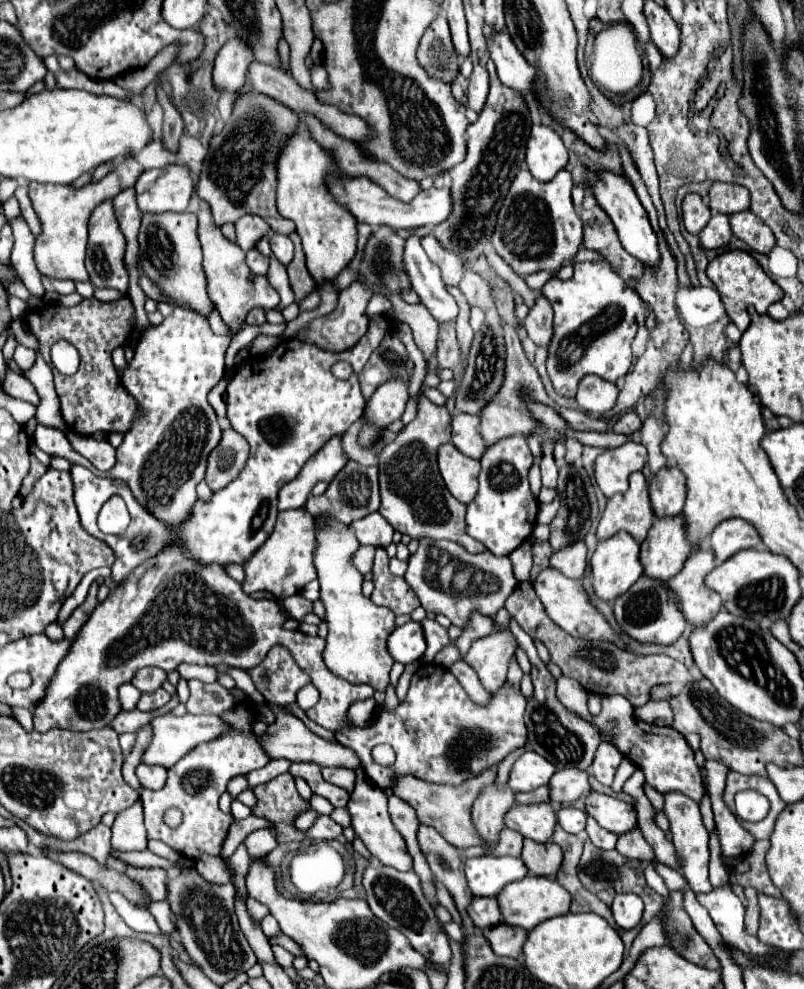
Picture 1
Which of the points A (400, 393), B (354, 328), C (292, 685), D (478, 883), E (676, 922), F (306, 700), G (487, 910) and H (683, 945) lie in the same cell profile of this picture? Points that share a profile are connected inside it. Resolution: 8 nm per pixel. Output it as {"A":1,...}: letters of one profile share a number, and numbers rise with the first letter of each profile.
{"A":1,"B":2,"C":3,"D":4,"E":5,"F":6,"G":7,"H":5}

